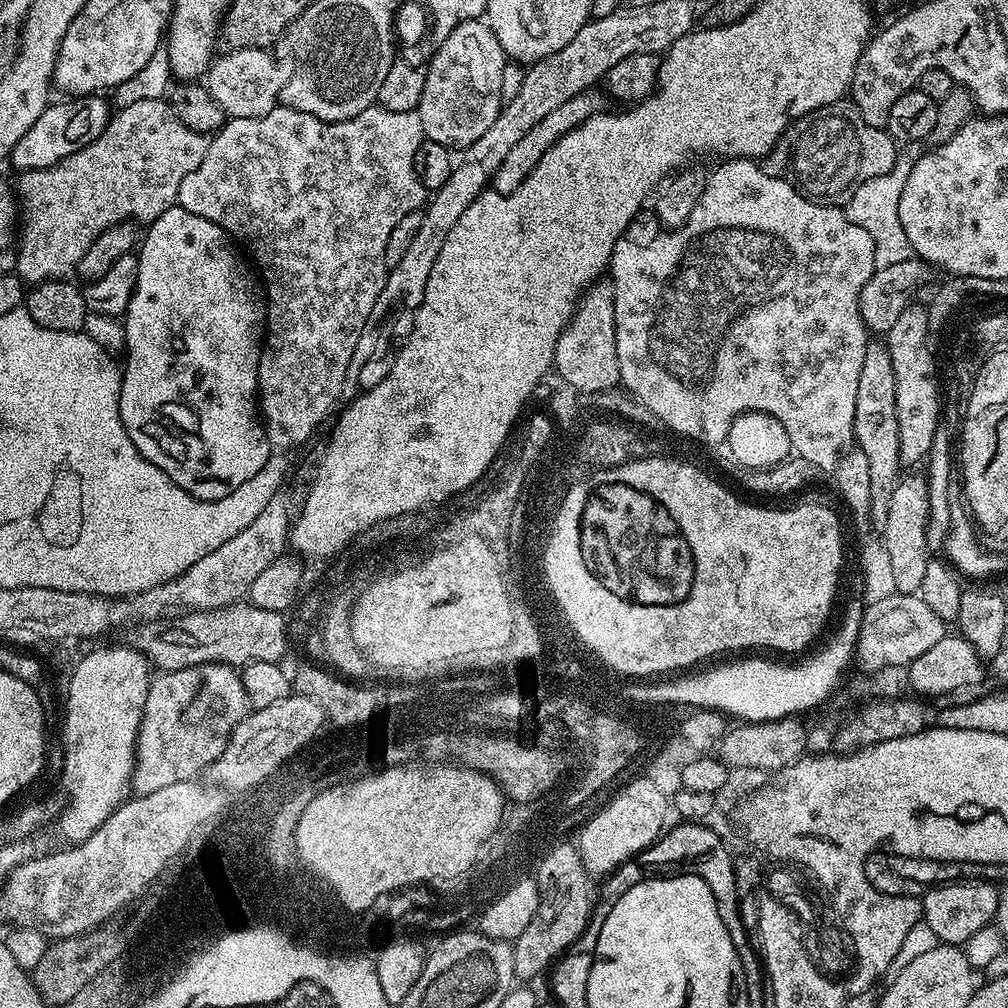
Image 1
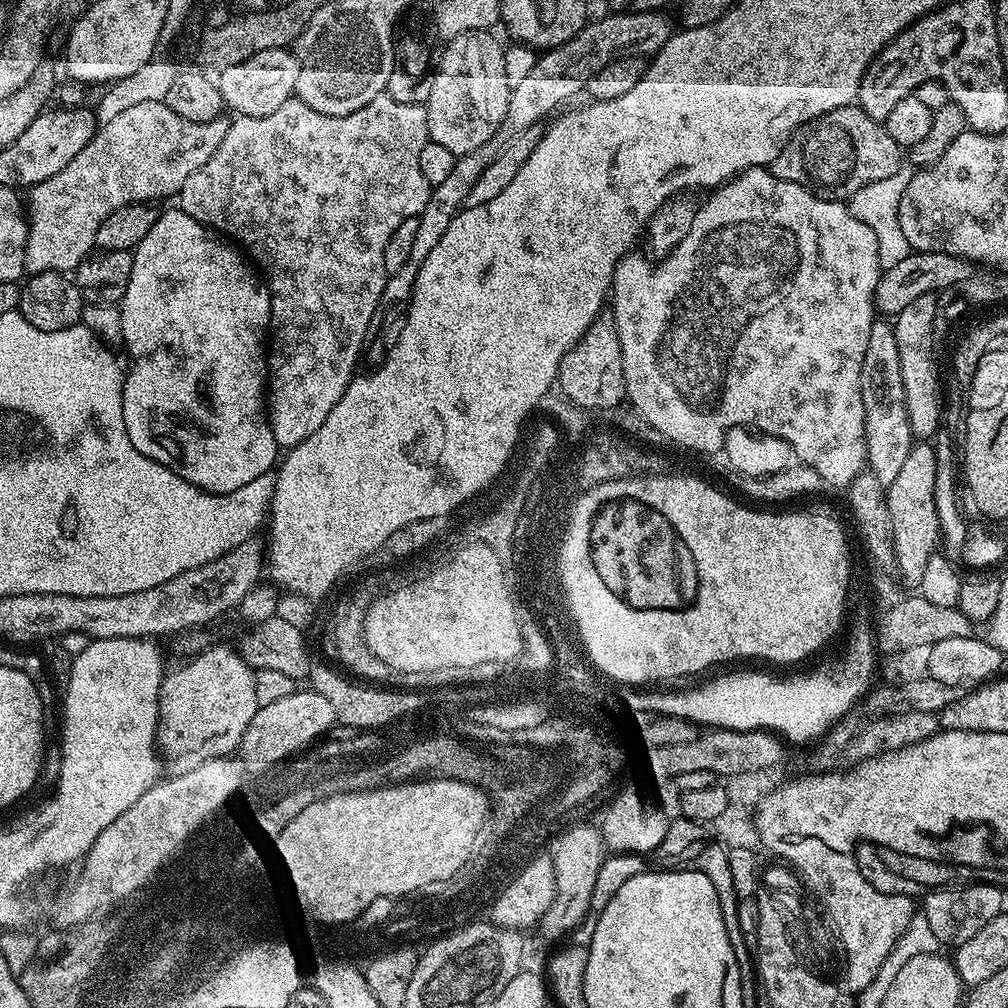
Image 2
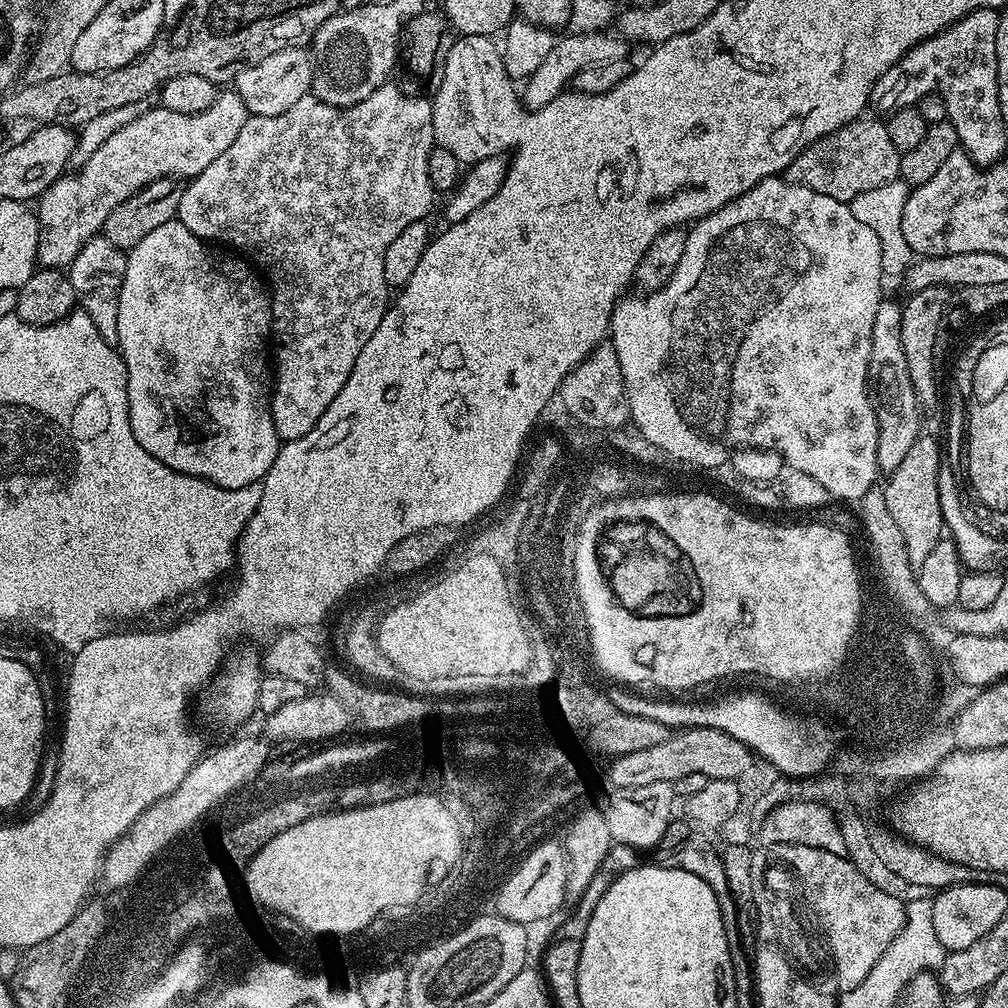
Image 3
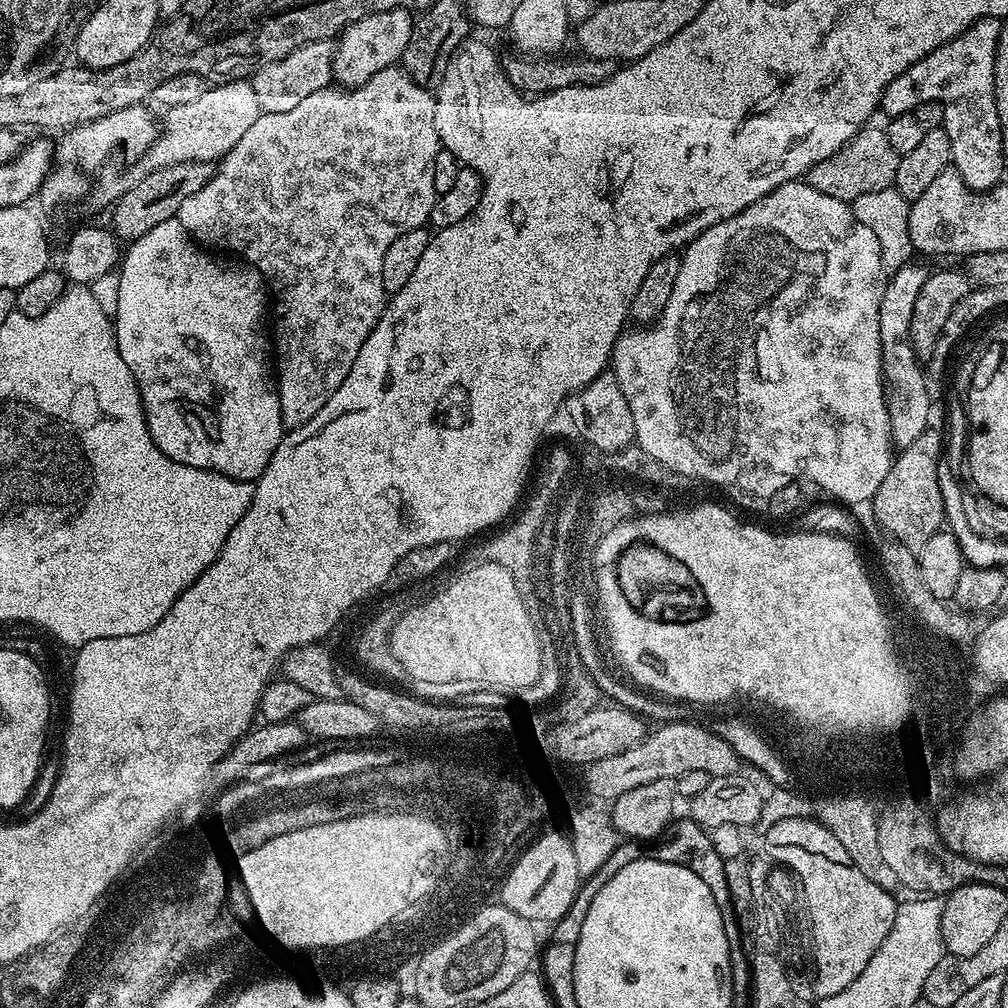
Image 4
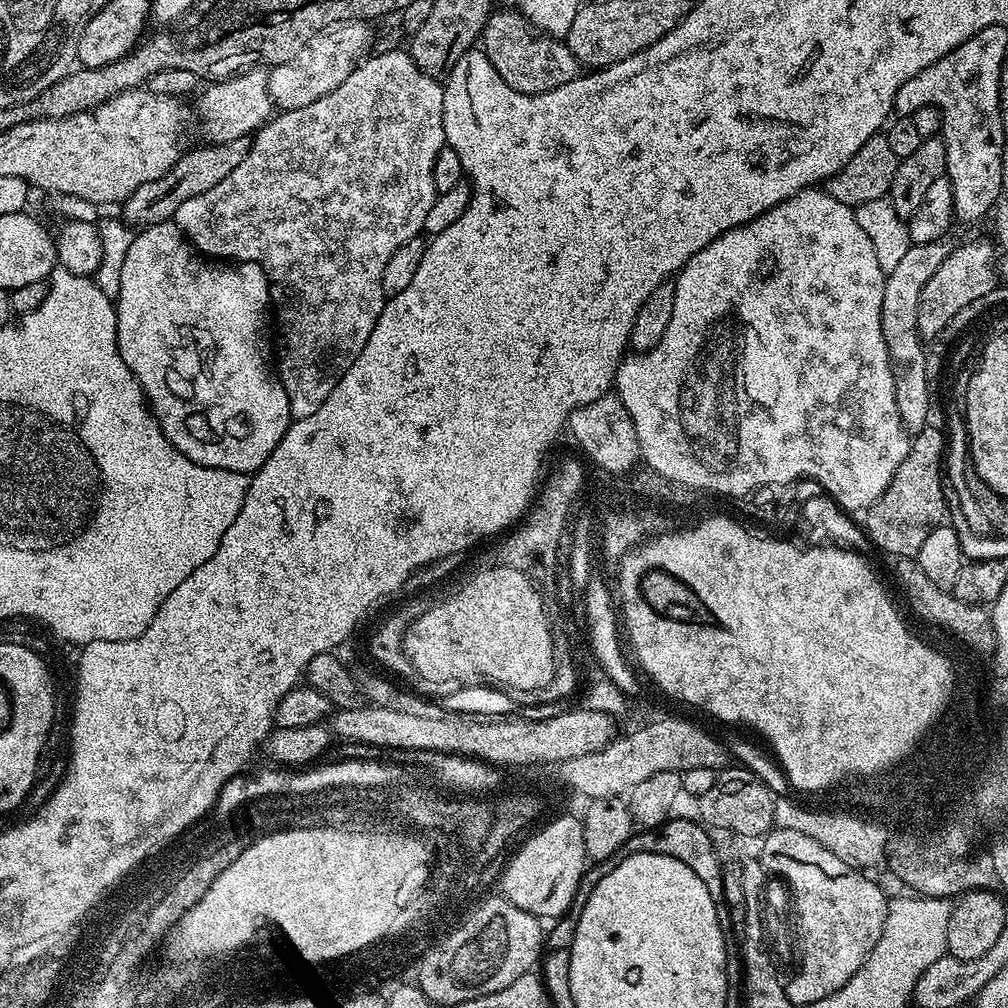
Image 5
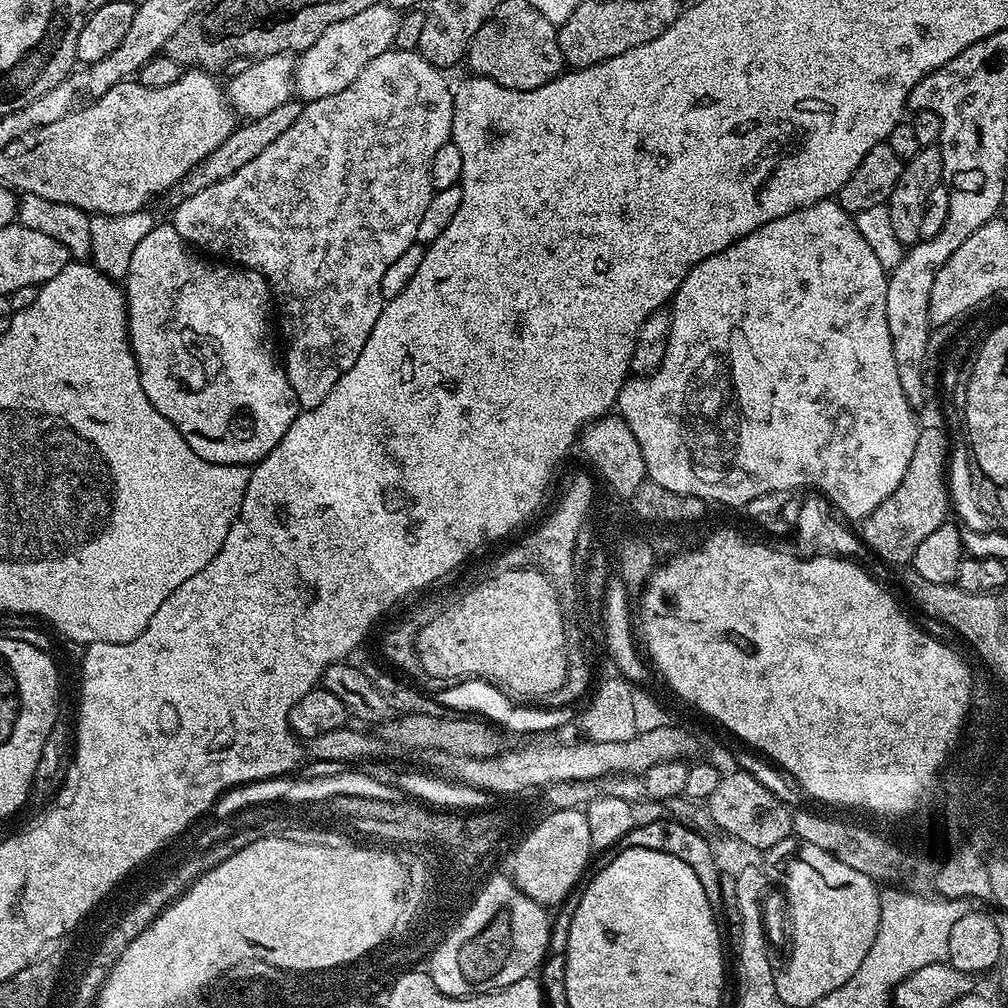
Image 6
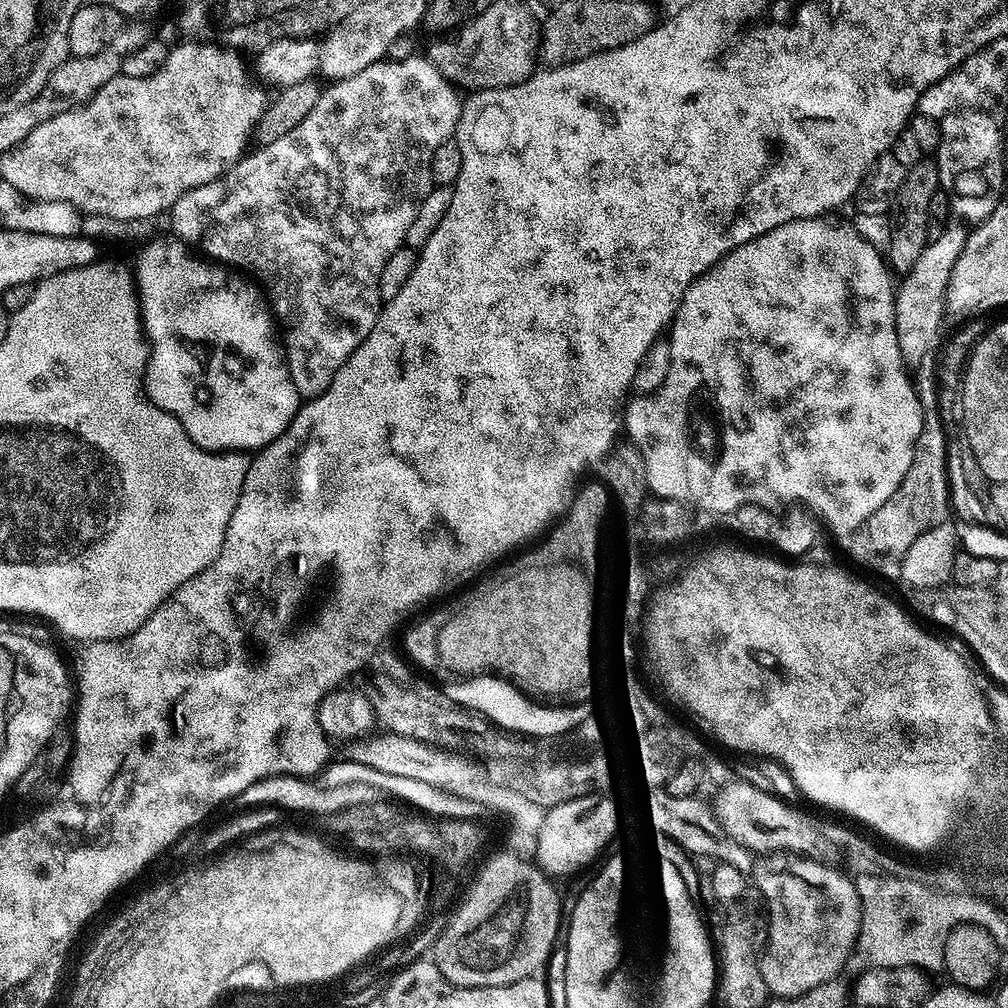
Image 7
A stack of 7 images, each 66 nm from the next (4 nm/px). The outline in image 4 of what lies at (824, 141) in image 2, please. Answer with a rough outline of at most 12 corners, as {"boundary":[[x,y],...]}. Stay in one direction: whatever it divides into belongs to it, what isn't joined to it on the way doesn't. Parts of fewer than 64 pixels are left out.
{"boundary":[[883,127],[814,165],[806,183],[849,202],[893,187],[900,157]]}

